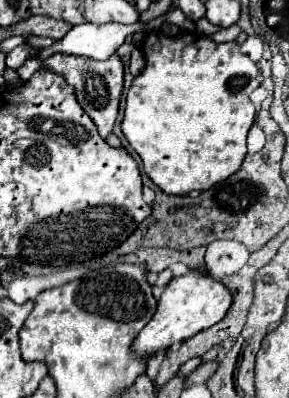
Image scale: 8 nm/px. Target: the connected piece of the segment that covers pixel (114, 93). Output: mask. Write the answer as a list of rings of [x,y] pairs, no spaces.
[[[52,54],[48,60],[30,58],[20,68],[16,68],[18,80],[22,80],[22,82],[28,80],[40,68],[48,68],[52,72],[62,74],[66,78],[66,82],[76,88],[76,98],[78,98],[80,106],[94,120],[100,136],[106,140],[106,136],[112,132],[112,126],[118,116],[118,104],[120,104],[120,94],[122,94],[122,84],[124,84],[124,66],[122,66],[118,54],[112,54],[104,62],[84,58],[84,56],[70,56],[70,54]]]

